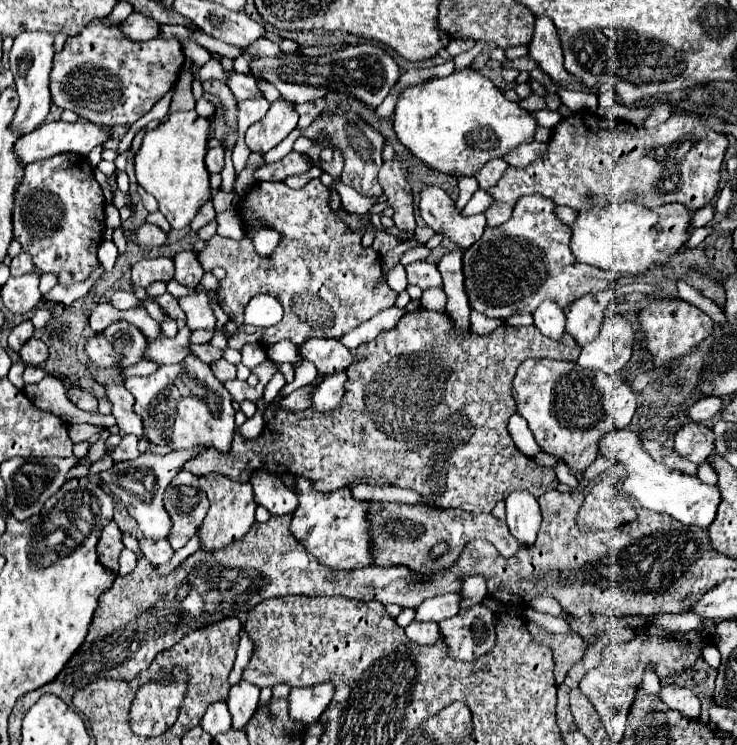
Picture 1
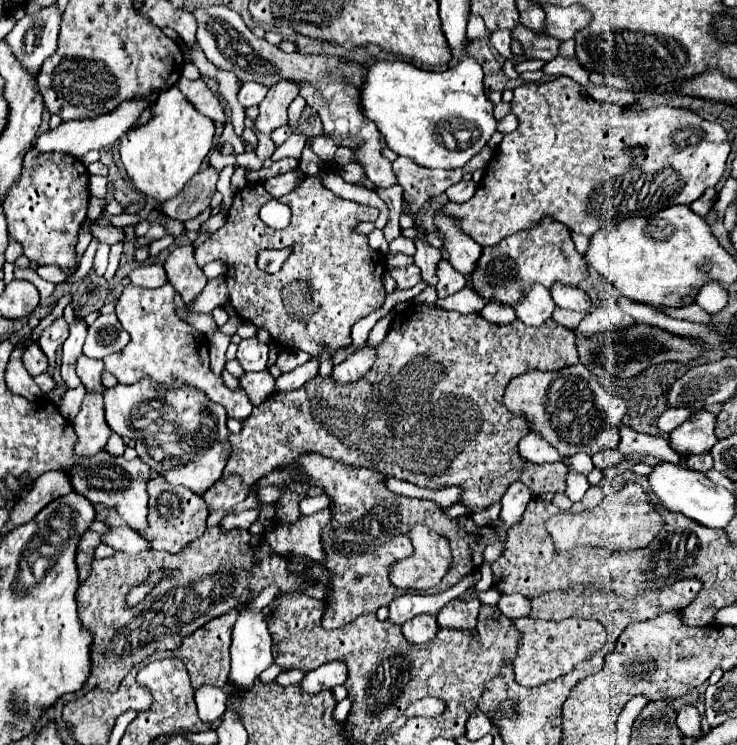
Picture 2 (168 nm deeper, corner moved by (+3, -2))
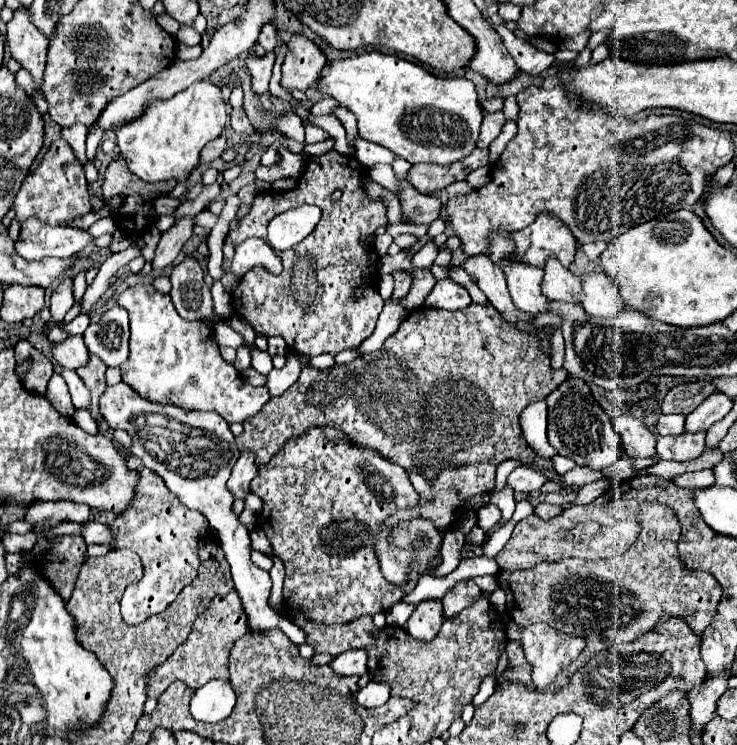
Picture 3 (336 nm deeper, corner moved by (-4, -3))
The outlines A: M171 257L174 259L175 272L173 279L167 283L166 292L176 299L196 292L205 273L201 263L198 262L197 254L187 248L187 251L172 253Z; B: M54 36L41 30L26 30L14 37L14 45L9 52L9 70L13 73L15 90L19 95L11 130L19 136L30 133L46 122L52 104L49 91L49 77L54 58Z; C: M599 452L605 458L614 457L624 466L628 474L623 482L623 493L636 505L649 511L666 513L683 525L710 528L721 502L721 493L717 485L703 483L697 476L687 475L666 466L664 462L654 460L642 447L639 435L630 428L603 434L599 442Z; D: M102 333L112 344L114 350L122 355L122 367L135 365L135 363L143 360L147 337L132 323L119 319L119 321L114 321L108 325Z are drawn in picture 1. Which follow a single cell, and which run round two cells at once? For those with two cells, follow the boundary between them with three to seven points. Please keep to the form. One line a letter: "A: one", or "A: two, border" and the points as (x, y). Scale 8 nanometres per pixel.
A: two, border (173, 278), (185, 286), (196, 289)
B: one
C: one
D: one

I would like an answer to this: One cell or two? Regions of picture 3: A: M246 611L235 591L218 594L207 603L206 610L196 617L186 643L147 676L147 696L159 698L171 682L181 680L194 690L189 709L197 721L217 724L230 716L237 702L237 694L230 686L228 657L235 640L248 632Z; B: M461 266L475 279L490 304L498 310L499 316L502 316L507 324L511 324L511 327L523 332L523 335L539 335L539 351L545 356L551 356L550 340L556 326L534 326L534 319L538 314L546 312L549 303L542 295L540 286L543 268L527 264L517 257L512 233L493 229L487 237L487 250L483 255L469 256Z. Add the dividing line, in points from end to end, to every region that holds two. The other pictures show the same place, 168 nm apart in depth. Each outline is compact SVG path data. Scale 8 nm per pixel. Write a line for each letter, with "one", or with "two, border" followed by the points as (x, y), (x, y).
A: two, border (227, 679), (210, 679), (194, 691)
B: two, border (483, 255), (502, 273), (511, 300), (519, 308), (536, 315)

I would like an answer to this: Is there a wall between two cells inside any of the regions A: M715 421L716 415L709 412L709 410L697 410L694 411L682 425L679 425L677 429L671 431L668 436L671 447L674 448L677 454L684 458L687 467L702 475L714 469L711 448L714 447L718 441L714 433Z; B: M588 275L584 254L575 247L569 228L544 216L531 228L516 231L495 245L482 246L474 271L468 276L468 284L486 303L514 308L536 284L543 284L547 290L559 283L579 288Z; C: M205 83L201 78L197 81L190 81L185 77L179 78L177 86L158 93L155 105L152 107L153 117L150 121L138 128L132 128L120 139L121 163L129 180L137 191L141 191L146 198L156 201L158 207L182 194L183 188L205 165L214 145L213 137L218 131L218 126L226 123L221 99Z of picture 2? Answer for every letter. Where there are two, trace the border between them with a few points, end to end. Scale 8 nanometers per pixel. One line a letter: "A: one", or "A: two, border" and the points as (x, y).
A: two, border (710, 452), (686, 454), (683, 457)
B: one
C: two, border (177, 86), (184, 98), (196, 110), (208, 116), (218, 125)

